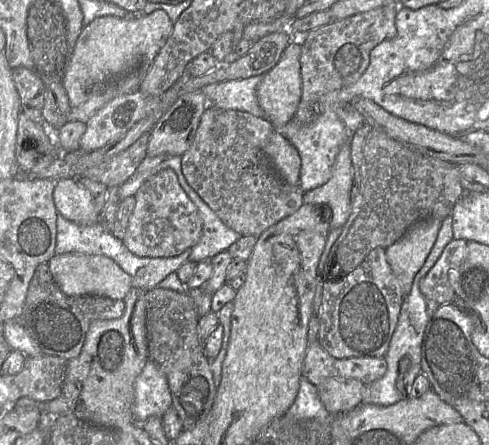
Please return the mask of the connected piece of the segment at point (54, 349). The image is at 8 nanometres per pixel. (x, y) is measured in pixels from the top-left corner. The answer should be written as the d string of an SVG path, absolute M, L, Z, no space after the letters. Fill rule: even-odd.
M41 263L30 280L21 316L27 333L43 354L70 360L80 354L86 332L93 321L118 318L123 310L123 300L91 295L70 296L63 293L55 283L48 263Z

